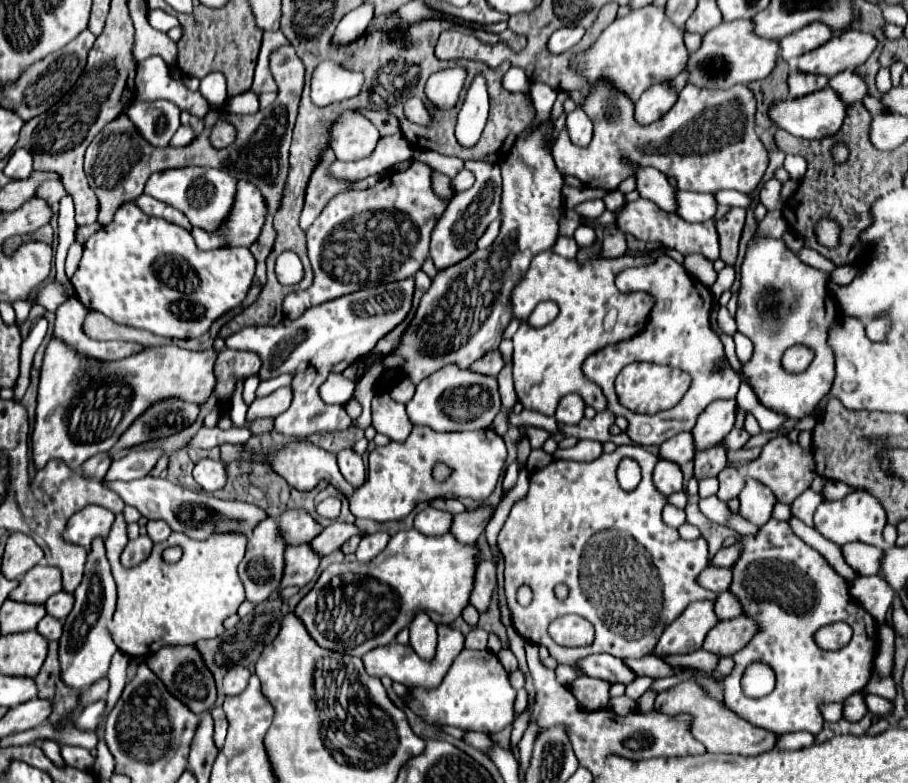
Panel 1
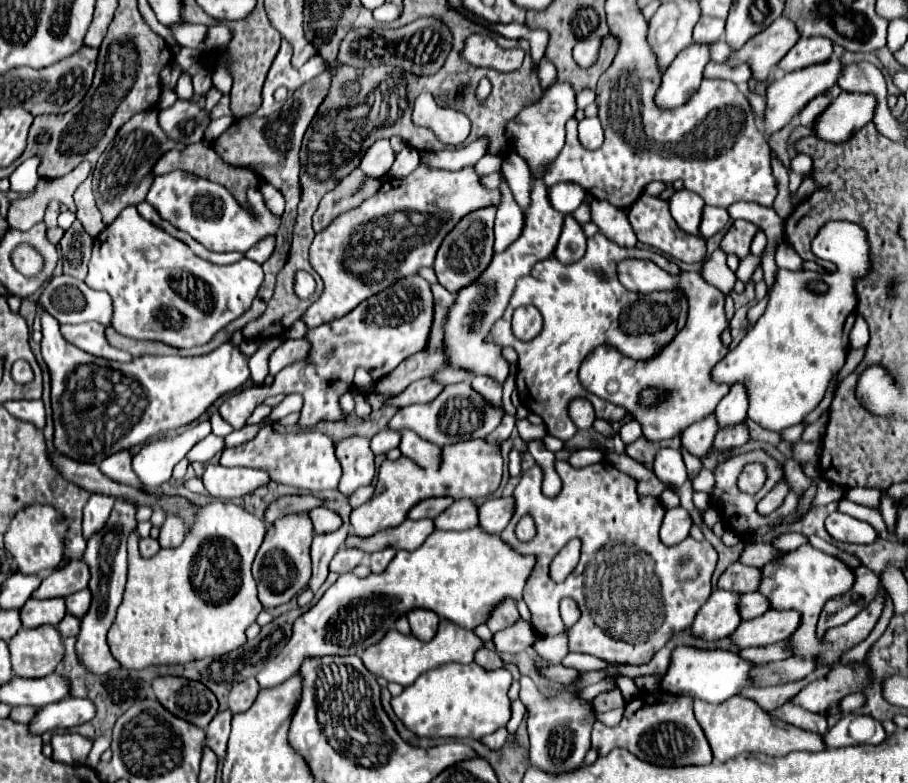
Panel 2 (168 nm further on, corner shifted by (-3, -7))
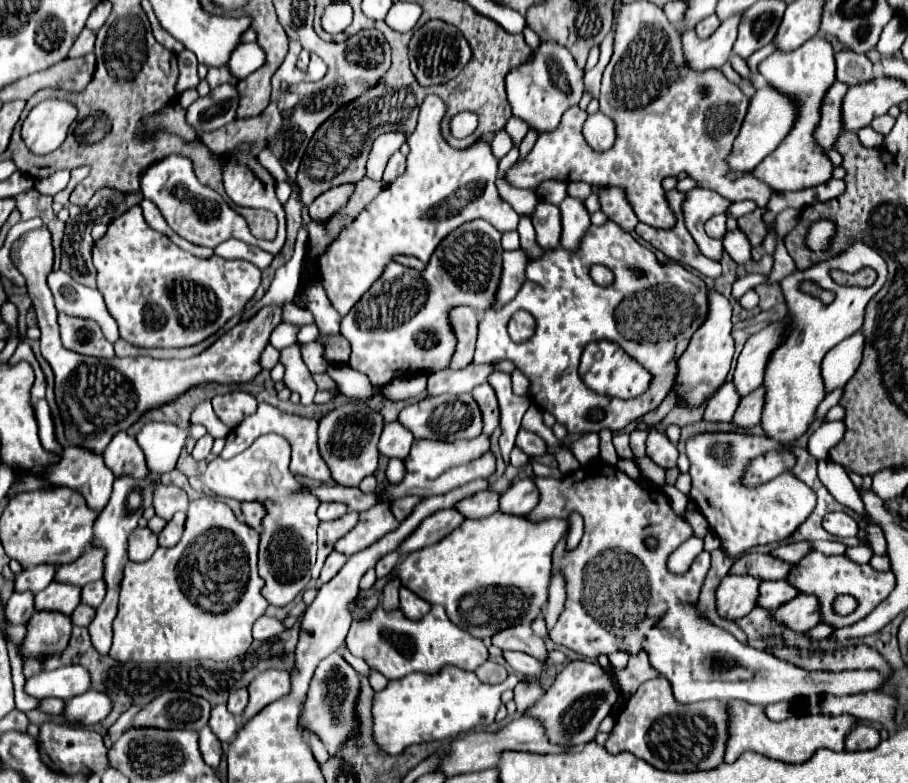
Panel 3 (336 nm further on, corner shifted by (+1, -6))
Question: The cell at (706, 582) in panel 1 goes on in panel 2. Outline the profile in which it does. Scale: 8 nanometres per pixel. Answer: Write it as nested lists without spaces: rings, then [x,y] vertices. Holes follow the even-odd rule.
[[[735,562],[721,574],[717,586],[723,590],[735,590],[739,594],[745,594],[745,592],[755,592],[759,588],[759,578],[761,578],[761,568]]]

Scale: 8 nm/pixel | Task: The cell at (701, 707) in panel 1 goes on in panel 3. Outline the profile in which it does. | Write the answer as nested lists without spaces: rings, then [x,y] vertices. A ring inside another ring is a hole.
[[[725,701],[729,719],[727,719],[727,743],[725,743],[725,763],[735,761],[745,751],[761,753],[769,759],[785,761],[785,763],[803,763],[817,749],[833,749],[843,751],[843,737],[855,725],[855,717],[851,715],[793,715],[785,721],[771,721],[765,715],[761,705],[751,705],[743,701]]]

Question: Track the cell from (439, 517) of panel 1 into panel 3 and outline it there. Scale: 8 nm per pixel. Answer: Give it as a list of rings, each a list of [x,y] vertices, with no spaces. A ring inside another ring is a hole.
[[[479,491],[471,497],[465,497],[461,499],[455,509],[465,517],[465,519],[483,519],[483,517],[489,517],[497,511],[497,493],[495,491]]]

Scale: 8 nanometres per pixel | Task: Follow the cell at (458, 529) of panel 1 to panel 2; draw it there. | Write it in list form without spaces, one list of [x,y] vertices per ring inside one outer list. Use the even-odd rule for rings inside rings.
[[[513,496],[487,498],[487,502],[479,506],[479,526],[491,534],[501,534],[513,516],[513,510],[515,510]]]

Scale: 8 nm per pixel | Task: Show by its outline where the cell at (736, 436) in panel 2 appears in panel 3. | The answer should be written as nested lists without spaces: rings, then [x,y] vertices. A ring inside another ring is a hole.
[[[759,387],[755,393],[751,393],[751,395],[747,395],[747,397],[741,399],[739,407],[735,409],[733,423],[735,423],[737,427],[751,429],[751,427],[759,425],[761,409],[763,409],[763,387]]]

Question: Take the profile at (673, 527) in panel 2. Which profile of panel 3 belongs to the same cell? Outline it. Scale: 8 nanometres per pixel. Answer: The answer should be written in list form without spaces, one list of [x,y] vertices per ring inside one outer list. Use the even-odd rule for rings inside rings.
[[[665,485],[663,491],[667,493],[667,497],[669,497],[669,501],[671,501],[671,509],[675,511],[675,515],[677,515],[679,519],[685,519],[687,497],[683,497],[683,493],[679,493],[675,487],[669,487],[669,485]]]

